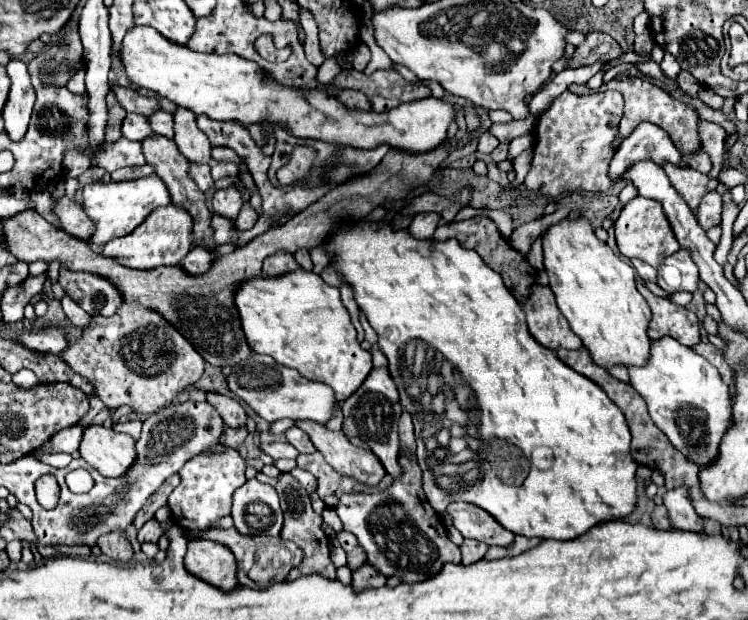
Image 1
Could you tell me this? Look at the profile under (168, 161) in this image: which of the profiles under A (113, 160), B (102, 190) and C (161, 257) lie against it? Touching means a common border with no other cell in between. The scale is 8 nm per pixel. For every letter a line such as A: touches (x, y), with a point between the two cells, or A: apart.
A: touches (143, 153)
B: touches (164, 184)
C: touches (189, 217)

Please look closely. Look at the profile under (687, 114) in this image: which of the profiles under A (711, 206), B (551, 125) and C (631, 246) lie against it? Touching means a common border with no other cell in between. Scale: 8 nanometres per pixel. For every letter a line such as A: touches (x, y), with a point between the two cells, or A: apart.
A: apart
B: touches (621, 116)
C: apart

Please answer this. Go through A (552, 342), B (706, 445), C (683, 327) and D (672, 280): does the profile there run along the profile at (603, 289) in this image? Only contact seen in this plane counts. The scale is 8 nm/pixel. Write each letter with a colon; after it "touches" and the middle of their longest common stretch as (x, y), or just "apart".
A: touches (564, 316)
B: touches (647, 360)
C: touches (648, 306)
D: apart

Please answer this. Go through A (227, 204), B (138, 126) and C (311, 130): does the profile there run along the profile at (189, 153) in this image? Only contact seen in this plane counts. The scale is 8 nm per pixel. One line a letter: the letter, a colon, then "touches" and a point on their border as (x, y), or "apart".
A: apart
B: apart
C: touches (187, 109)

